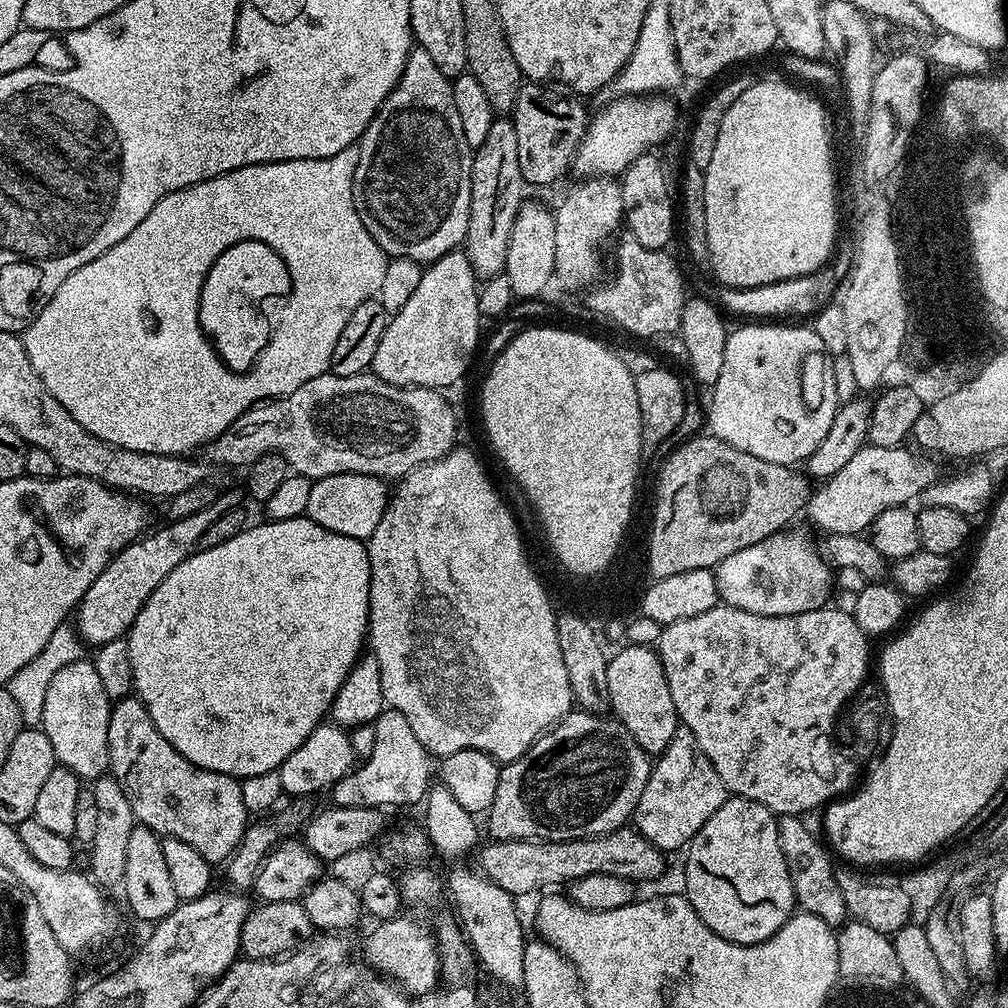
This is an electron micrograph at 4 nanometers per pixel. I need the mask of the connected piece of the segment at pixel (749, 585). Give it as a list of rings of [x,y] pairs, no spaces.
[[[792,531],[777,532],[716,565],[719,599],[738,610],[763,616],[789,616],[825,607],[832,592],[833,569],[806,533]]]

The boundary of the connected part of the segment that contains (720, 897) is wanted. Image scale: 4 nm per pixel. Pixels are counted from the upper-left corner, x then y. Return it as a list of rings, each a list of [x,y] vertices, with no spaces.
[[[729,795],[710,818],[706,826],[694,834],[686,849],[684,860],[684,888],[690,906],[722,938],[731,944],[761,944],[781,928],[794,915],[797,907],[794,886],[790,882],[790,870],[786,870],[786,858],[778,838],[778,816],[762,802],[750,798]]]

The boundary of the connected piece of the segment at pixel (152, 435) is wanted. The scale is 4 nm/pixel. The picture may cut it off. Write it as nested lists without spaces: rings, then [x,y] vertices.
[[[359,147],[338,150],[330,158],[321,160],[279,160],[273,164],[247,164],[241,168],[230,170],[218,178],[210,178],[206,182],[198,182],[189,188],[178,190],[174,194],[166,194],[118,242],[118,246],[110,246],[106,254],[94,258],[94,262],[86,262],[46,302],[46,306],[34,318],[29,328],[25,328],[22,339],[26,346],[26,354],[46,390],[66,406],[66,410],[90,434],[98,439],[113,444],[115,448],[125,448],[135,452],[149,452],[162,456],[188,456],[195,448],[203,449],[218,434],[234,422],[248,408],[255,408],[261,402],[273,398],[288,396],[298,386],[310,382],[310,378],[318,378],[329,371],[332,366],[334,345],[342,335],[346,322],[350,322],[350,314],[362,306],[362,302],[373,299],[382,286],[382,278],[386,274],[386,266],[390,259],[388,253],[370,238],[370,230],[362,226],[362,218],[358,218],[358,210],[354,206],[354,170],[358,166]]]

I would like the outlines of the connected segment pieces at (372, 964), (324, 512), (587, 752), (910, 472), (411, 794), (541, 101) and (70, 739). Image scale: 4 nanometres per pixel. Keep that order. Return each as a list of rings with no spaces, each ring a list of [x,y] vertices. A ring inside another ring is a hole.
[[[407,914],[392,920],[381,920],[364,944],[363,963],[373,972],[395,982],[410,996],[424,998],[435,986],[440,975],[440,952],[436,948],[436,937],[431,927],[411,920]]]
[[[338,474],[312,481],[310,486],[310,503],[306,505],[309,520],[318,522],[318,526],[326,526],[326,530],[334,530],[334,534],[346,534],[346,538],[368,541],[378,530],[378,522],[382,522],[382,514],[390,499],[390,488],[378,476],[366,474]]]
[[[573,710],[560,721],[553,724],[547,732],[542,733],[536,741],[528,747],[524,756],[519,756],[514,762],[503,765],[499,769],[500,777],[497,780],[493,804],[488,808],[486,819],[488,819],[488,832],[492,840],[583,840],[585,836],[602,836],[606,832],[612,832],[615,828],[625,827],[630,817],[636,811],[638,798],[642,798],[642,790],[646,790],[646,782],[652,773],[653,761],[647,752],[634,742],[634,738],[622,726],[620,721],[608,714],[599,712],[586,712]]]
[[[868,444],[859,448],[838,470],[808,497],[809,516],[828,536],[858,536],[867,533],[882,510],[911,505],[916,495],[933,483],[932,468],[924,460],[911,456],[907,447],[887,448]]]
[[[386,708],[380,712],[373,726],[375,739],[372,754],[332,785],[331,803],[339,808],[419,805],[425,799],[434,778],[432,754],[415,737],[410,722],[397,711]]]
[[[540,82],[521,83],[510,113],[514,134],[518,137],[518,170],[522,170],[522,178],[528,186],[552,184],[569,173],[590,119],[590,112],[579,104],[579,99],[567,100],[544,88],[547,87]]]
[[[81,658],[70,662],[70,666],[62,666],[50,680],[40,724],[46,738],[50,738],[50,746],[54,746],[57,765],[69,768],[81,781],[94,781],[109,771],[108,727],[112,705],[91,659]]]

